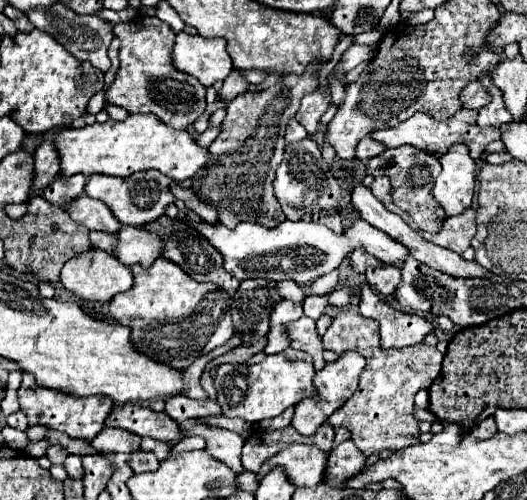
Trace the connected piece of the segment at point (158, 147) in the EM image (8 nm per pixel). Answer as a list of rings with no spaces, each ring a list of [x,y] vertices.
[[[152,113],[128,115],[124,121],[94,123],[80,129],[64,129],[56,137],[56,151],[60,155],[64,177],[74,173],[82,173],[86,177],[94,173],[128,177],[136,171],[158,169],[162,175],[172,177],[174,181],[184,181],[194,177],[210,161],[208,147],[198,145],[190,131],[172,129]]]

